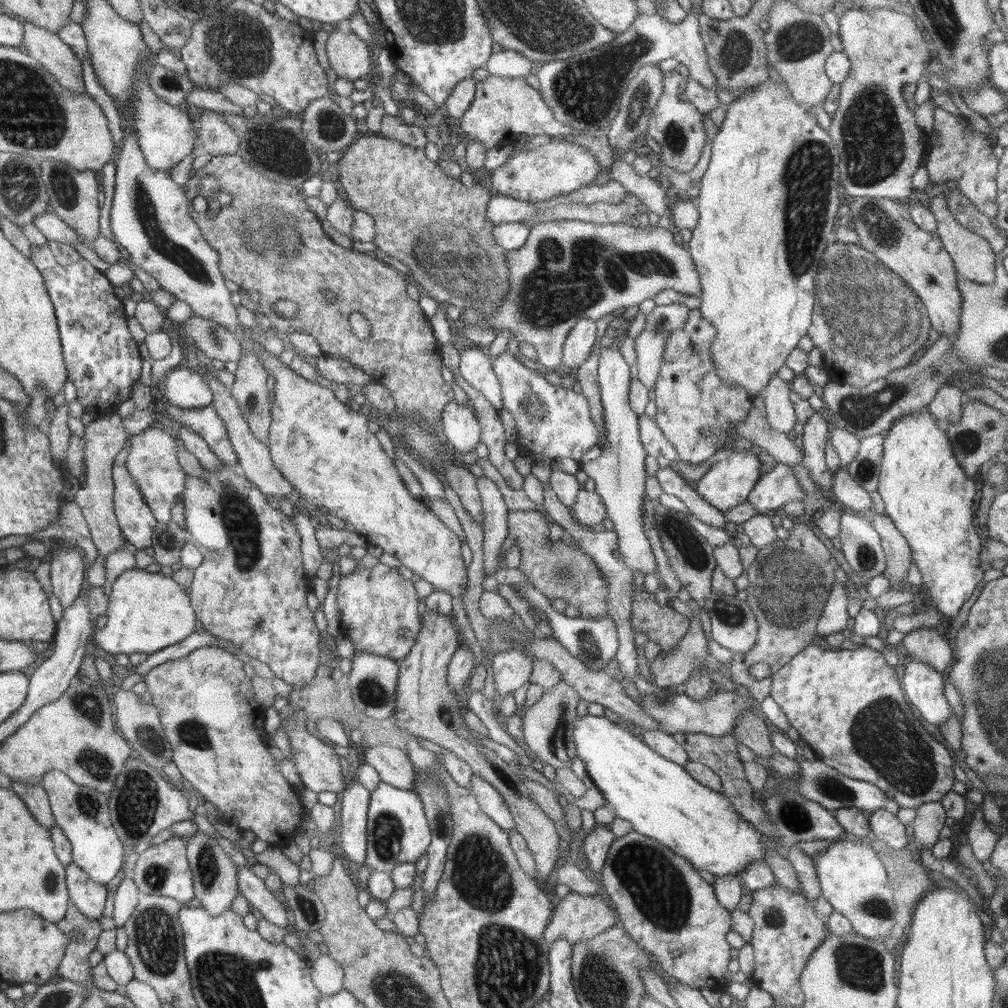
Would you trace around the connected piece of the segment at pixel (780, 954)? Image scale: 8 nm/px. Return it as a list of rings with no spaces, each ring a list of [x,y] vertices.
[[[776,883],[748,893],[752,897],[748,915],[754,921],[750,946],[754,950],[756,963],[751,980],[755,987],[770,993],[775,1004],[802,1007],[805,998],[798,986],[798,979],[812,953],[826,939],[826,920],[820,920],[816,916],[812,903],[806,897],[784,888],[781,884]]]

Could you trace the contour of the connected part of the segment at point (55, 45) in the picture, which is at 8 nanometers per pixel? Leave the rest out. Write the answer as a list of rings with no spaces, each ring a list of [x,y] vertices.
[[[26,22],[22,27],[22,48],[44,66],[60,87],[76,93],[87,93],[81,60],[63,40],[60,40],[58,33],[30,22]]]

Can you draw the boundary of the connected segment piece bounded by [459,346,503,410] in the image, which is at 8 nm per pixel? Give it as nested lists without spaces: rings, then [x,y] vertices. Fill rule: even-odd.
[[[470,347],[461,353],[459,371],[470,386],[479,390],[496,410],[503,408],[501,384],[493,371],[492,359],[482,347]]]

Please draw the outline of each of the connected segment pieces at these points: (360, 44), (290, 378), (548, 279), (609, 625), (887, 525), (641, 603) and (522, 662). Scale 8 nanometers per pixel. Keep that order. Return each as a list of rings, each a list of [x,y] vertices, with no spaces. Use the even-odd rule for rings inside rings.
[[[335,29],[326,44],[330,66],[338,78],[348,81],[366,79],[375,62],[370,57],[367,44],[353,32]]]
[[[258,345],[257,357],[275,380],[269,452],[274,467],[296,489],[295,494],[300,493],[312,506],[327,508],[330,514],[341,518],[348,527],[365,536],[369,544],[380,546],[384,553],[398,558],[414,573],[415,578],[430,582],[434,590],[462,597],[467,589],[468,576],[462,560],[461,538],[408,491],[394,462],[388,458],[375,434],[368,432],[367,414],[351,411],[329,388],[296,374],[279,357]]]
[[[556,220],[556,221],[546,221],[543,223],[536,224],[532,229],[530,228],[530,235],[524,246],[517,248],[516,250],[509,250],[505,252],[506,264],[509,270],[509,291],[505,294],[504,302],[494,311],[491,315],[481,316],[480,312],[476,309],[466,309],[464,313],[463,325],[476,325],[477,322],[482,322],[486,320],[487,324],[485,327],[492,328],[496,331],[508,330],[516,336],[519,341],[528,342],[532,344],[537,352],[537,363],[543,370],[553,370],[562,366],[562,351],[564,346],[564,341],[571,331],[571,328],[575,325],[579,319],[588,318],[590,320],[596,321],[602,316],[607,314],[615,314],[618,311],[623,311],[629,306],[639,306],[644,300],[648,298],[654,298],[655,294],[658,294],[661,290],[672,289],[676,292],[681,292],[682,294],[688,296],[698,297],[702,293],[702,287],[700,284],[700,277],[698,271],[696,270],[693,258],[691,257],[688,247],[684,245],[678,245],[674,242],[673,238],[674,229],[666,230],[664,228],[652,228],[652,226],[646,226],[642,228],[641,226],[634,228],[631,224],[621,223],[621,224],[592,224],[592,222],[584,222],[582,220]]]
[[[520,582],[517,584],[521,594],[535,609],[540,610],[544,614],[544,618],[548,620],[553,630],[553,637],[560,642],[566,650],[575,657],[579,657],[580,662],[591,668],[592,670],[608,670],[606,665],[610,660],[614,659],[618,652],[618,638],[616,633],[615,622],[605,616],[600,620],[592,620],[591,618],[567,617],[564,613],[557,612],[552,603],[539,590],[536,590],[530,583]]]
[[[875,511],[872,513],[873,527],[879,534],[885,552],[886,570],[882,576],[890,581],[890,588],[902,589],[900,581],[907,580],[908,569],[912,564],[912,550],[890,517]]]
[[[633,584],[631,604],[631,626],[635,632],[646,634],[661,646],[661,652],[672,650],[683,639],[691,621],[685,615],[675,611],[670,605],[658,605],[655,593],[648,591],[645,585],[635,592]]]
[[[516,648],[494,654],[491,668],[498,695],[504,698],[532,681],[535,667],[536,662],[532,662],[523,651]]]

